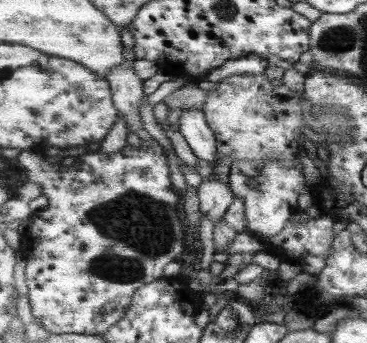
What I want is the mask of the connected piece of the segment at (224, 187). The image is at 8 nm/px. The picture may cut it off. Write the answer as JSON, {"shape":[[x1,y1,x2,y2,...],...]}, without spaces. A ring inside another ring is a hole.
{"shape":[[215,174,211,179,202,182,198,193,201,200,200,211,214,224,225,216,237,199,233,188]]}

